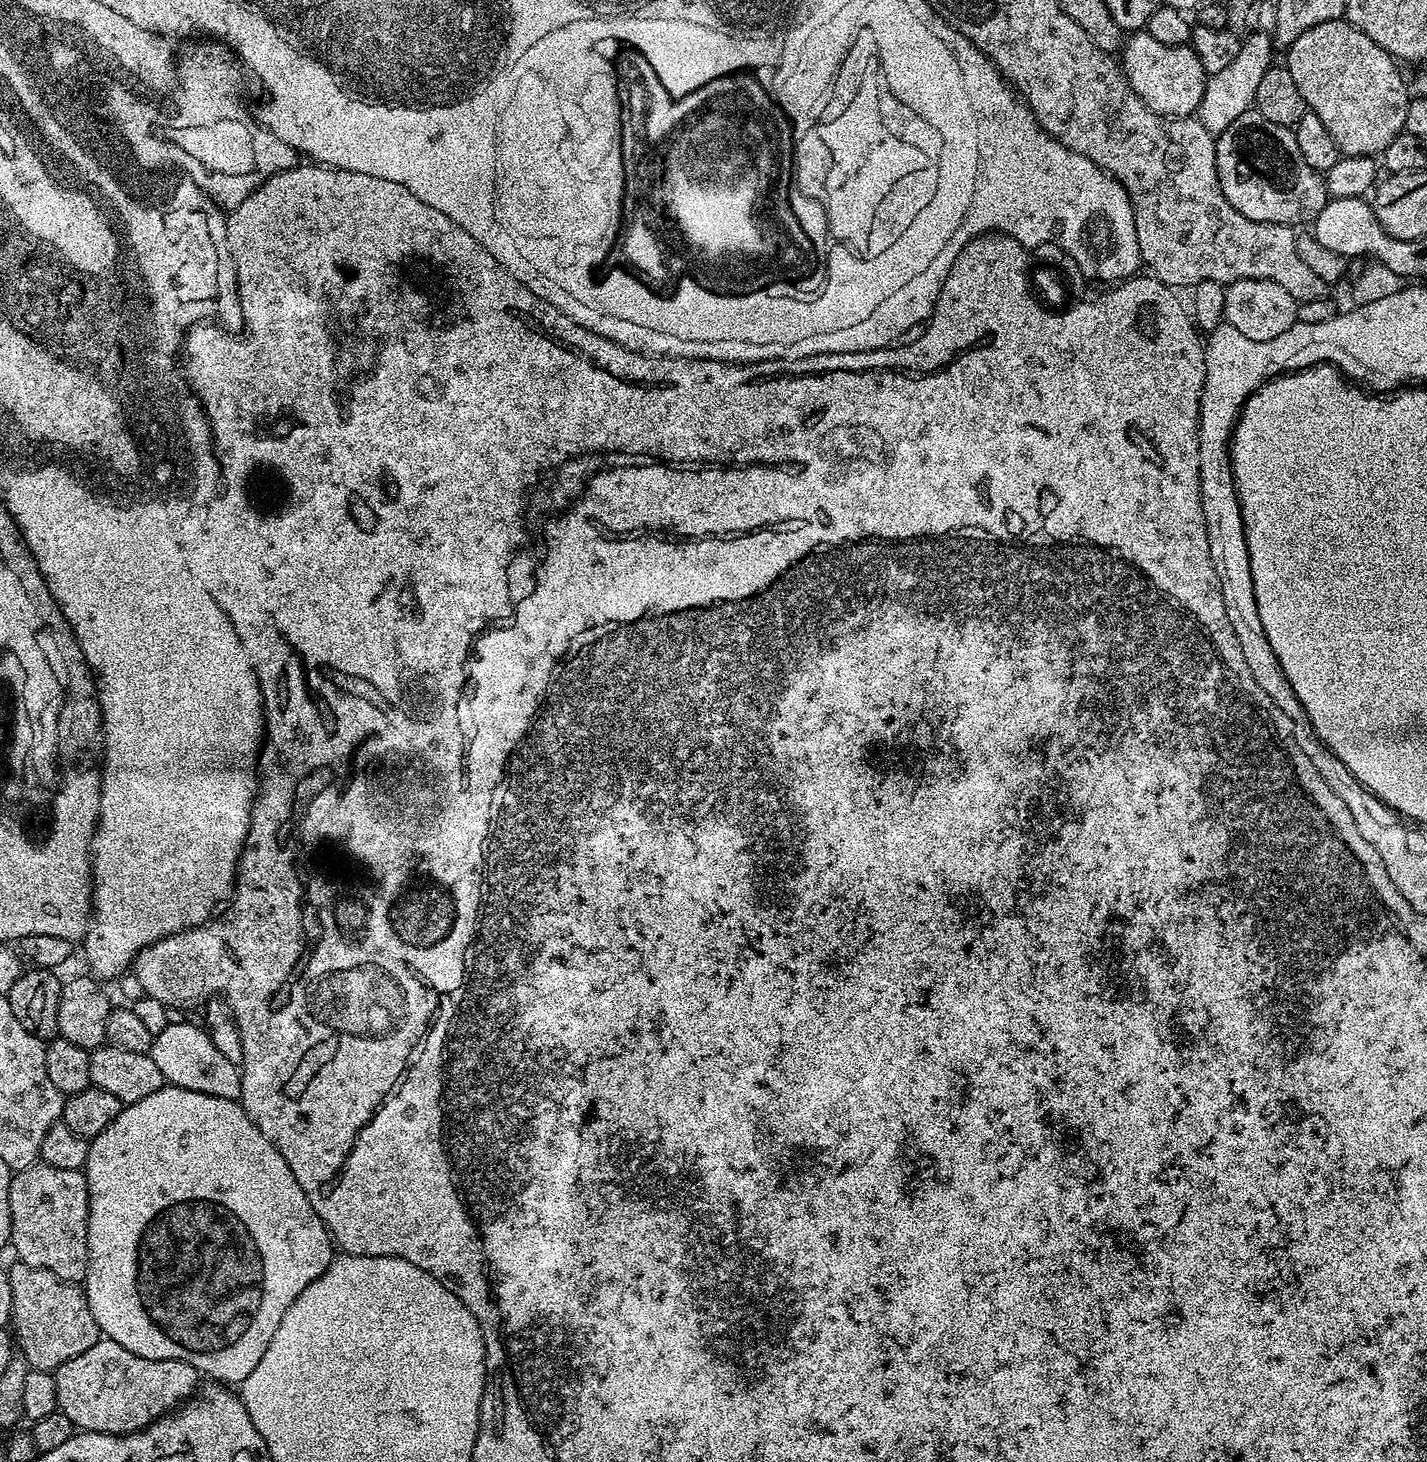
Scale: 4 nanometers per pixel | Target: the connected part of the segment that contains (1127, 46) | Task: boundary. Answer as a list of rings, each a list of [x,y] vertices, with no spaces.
[[[1147,30],[1133,32],[1123,41],[1118,56],[1128,85],[1142,98],[1142,102],[1154,114],[1173,118],[1188,118],[1199,109],[1202,94],[1208,85],[1209,75],[1205,72],[1198,54],[1190,46],[1166,46],[1150,38]]]

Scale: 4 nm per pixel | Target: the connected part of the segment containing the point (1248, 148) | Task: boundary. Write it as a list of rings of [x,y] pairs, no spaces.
[[[1255,110],[1242,114],[1215,137],[1216,169],[1226,202],[1254,222],[1297,226],[1315,221],[1329,202],[1321,173],[1315,172],[1298,151],[1296,133],[1266,122]]]

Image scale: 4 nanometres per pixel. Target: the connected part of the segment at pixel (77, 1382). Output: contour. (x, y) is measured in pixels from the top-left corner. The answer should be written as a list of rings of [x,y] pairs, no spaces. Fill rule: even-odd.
[[[101,1338],[94,1346],[90,1346],[90,1350],[78,1354],[78,1358],[70,1358],[70,1362],[56,1369],[54,1375],[58,1390],[56,1407],[59,1412],[66,1414],[66,1418],[70,1418],[73,1429],[111,1436],[129,1436],[131,1432],[141,1432],[152,1421],[179,1409],[181,1404],[192,1399],[202,1380],[201,1373],[190,1362],[142,1358],[138,1354],[130,1354],[126,1346],[118,1346],[118,1342],[107,1338]]]

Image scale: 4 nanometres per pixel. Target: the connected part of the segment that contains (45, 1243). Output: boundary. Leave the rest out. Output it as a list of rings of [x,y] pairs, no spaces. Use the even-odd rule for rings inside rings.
[[[37,1162],[28,1168],[19,1169],[13,1175],[10,1182],[10,1222],[12,1223],[12,1238],[10,1241],[11,1251],[16,1251],[15,1259],[21,1264],[31,1268],[50,1270],[58,1278],[62,1278],[68,1284],[79,1285],[88,1274],[88,1179],[81,1170],[58,1170],[58,1166],[50,1166],[43,1162]]]

